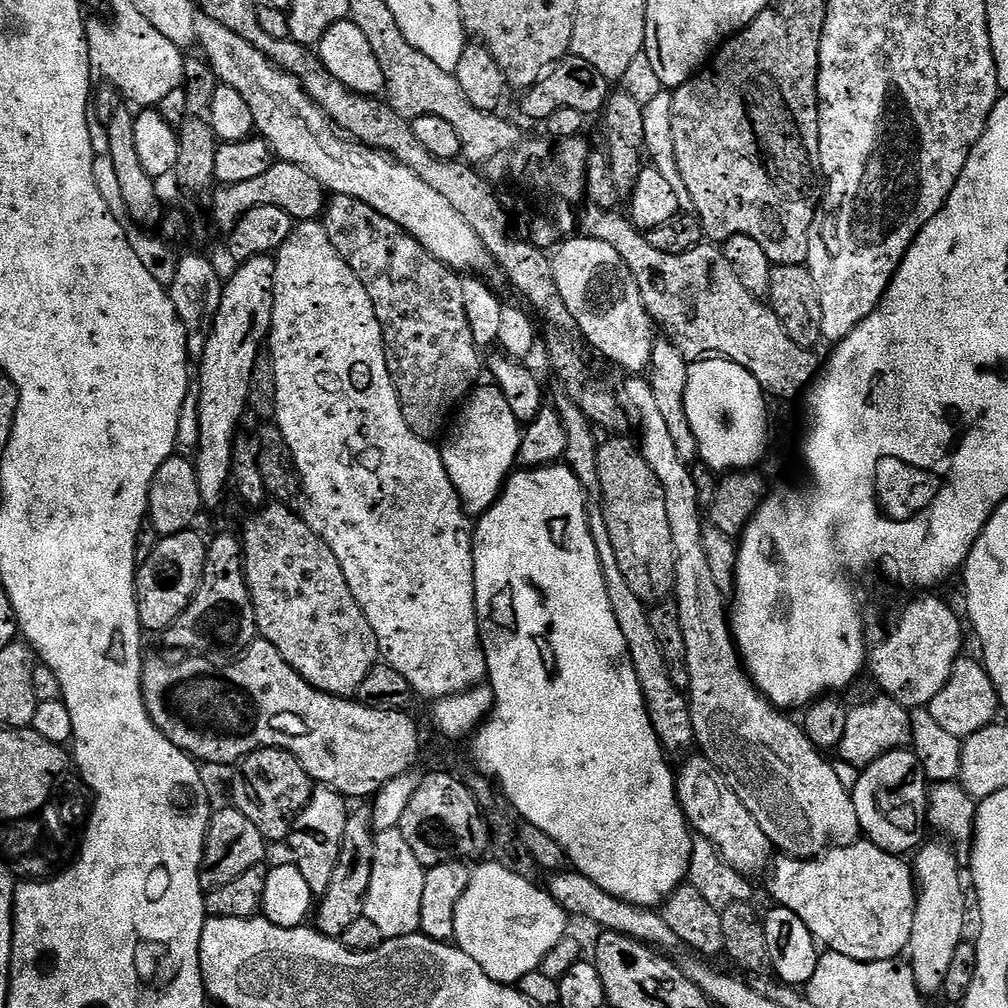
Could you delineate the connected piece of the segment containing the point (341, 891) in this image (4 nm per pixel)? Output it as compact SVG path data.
M367 807L349 811L346 822L346 834L342 834L342 846L338 854L338 866L334 866L334 874L330 878L330 886L326 889L326 894L319 897L314 908L314 927L323 936L333 938L343 938L346 929L350 927L350 922L358 922L358 918L364 915L364 903L366 902L366 890L370 890L370 870L374 870L374 842L376 832L372 826L372 814Z

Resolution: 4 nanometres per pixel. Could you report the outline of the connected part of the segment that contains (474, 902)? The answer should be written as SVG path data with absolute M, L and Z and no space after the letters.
M487 862L481 868L472 868L470 886L466 886L466 894L458 902L458 910L454 914L454 930L456 935L454 943L457 948L461 948L486 974L490 974L492 980L497 980L500 984L519 985L520 980L526 974L537 971L540 964L558 946L558 942L569 935L570 917L554 902L554 898L543 887L540 888L527 876L519 876L506 866L495 862Z

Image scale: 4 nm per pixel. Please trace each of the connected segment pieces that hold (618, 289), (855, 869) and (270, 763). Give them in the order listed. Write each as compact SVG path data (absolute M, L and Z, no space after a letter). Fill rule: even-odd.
M583 234L577 237L577 240L565 239L555 249L556 256L554 252L551 257L554 286L558 286L558 294L566 304L566 310L570 310L579 335L584 335L583 343L591 351L593 348L601 352L610 363L625 368L628 374L647 373L654 343L654 325L642 302L638 282L634 282L634 274L630 274L630 266L622 262L622 254L618 254L618 250L614 250L614 246L610 246L607 240L595 240Z
M861 838L855 844L833 846L815 860L795 860L786 855L781 855L779 859L770 868L772 877L768 880L769 894L776 899L775 903L779 907L798 914L798 918L806 922L810 934L825 949L862 963L900 958L908 952L918 891L914 868L909 861L907 864L897 853L882 850L867 838Z
M260 748L244 757L235 772L231 803L242 814L246 814L246 818L250 818L258 830L262 830L265 841L287 841L292 834L292 823L312 797L314 787L313 780L308 777L298 758L280 748Z

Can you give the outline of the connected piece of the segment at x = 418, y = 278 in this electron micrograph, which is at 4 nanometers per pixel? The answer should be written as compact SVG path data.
M333 195L322 213L322 223L326 234L330 234L334 250L338 250L342 262L354 270L358 282L366 286L366 294L370 294L374 302L374 314L382 326L386 366L396 393L400 395L406 426L410 426L418 438L435 441L445 431L446 421L453 415L454 409L481 379L482 352L476 347L474 334L470 334L470 322L466 322L461 277L438 262L438 258L434 258L434 254L427 252L412 235L402 230L402 226L378 214L374 206L358 202L358 198Z

